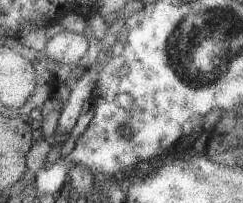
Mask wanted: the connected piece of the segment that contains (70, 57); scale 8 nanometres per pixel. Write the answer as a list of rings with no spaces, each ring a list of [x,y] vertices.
[[[62,31],[61,34],[49,38],[42,52],[63,65],[74,68],[88,52],[88,40],[85,34]]]

